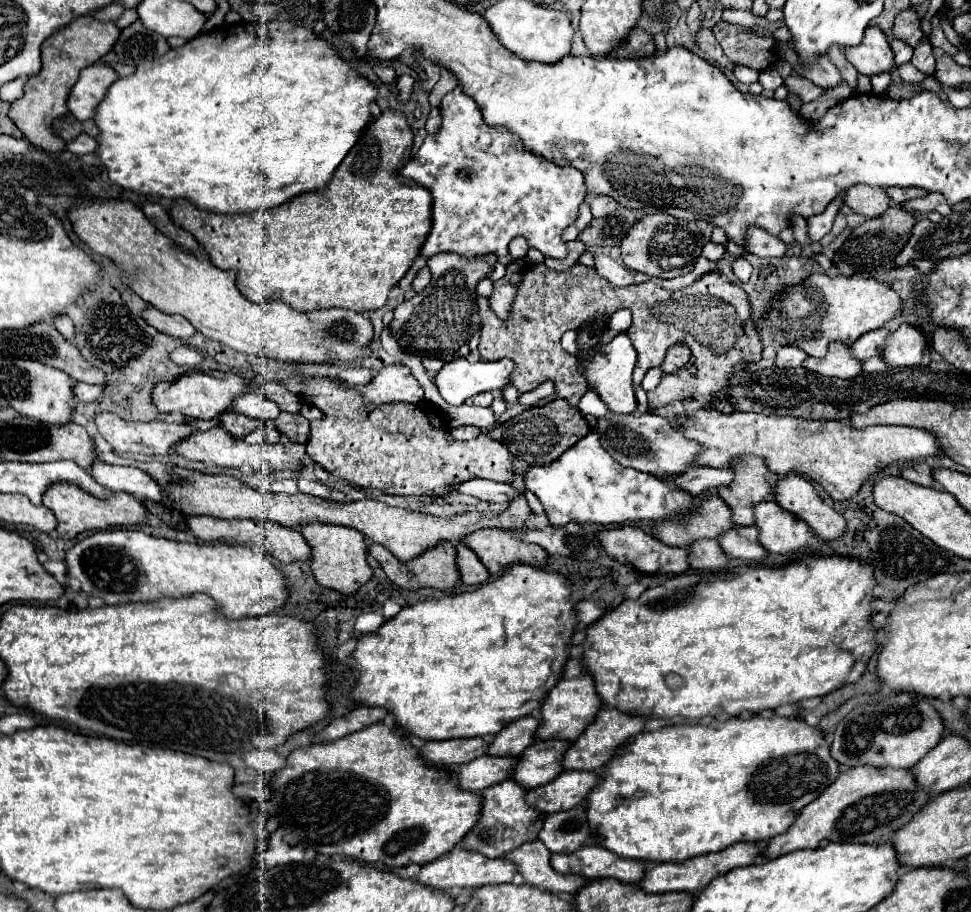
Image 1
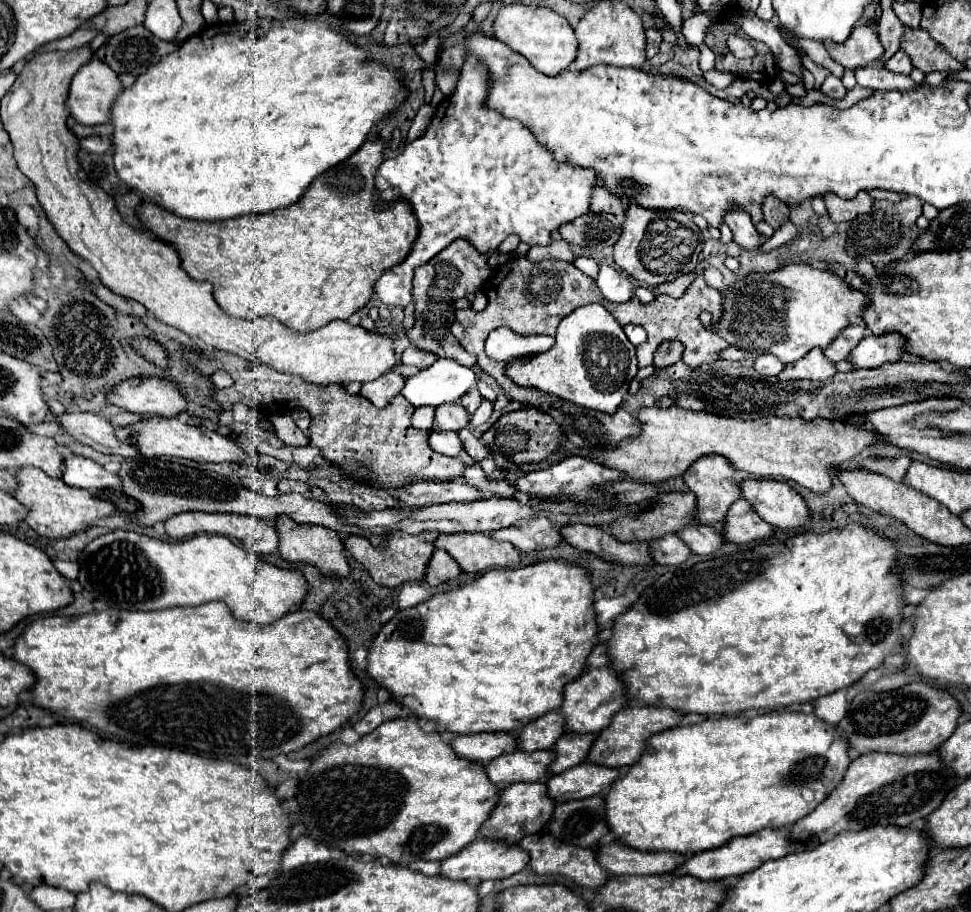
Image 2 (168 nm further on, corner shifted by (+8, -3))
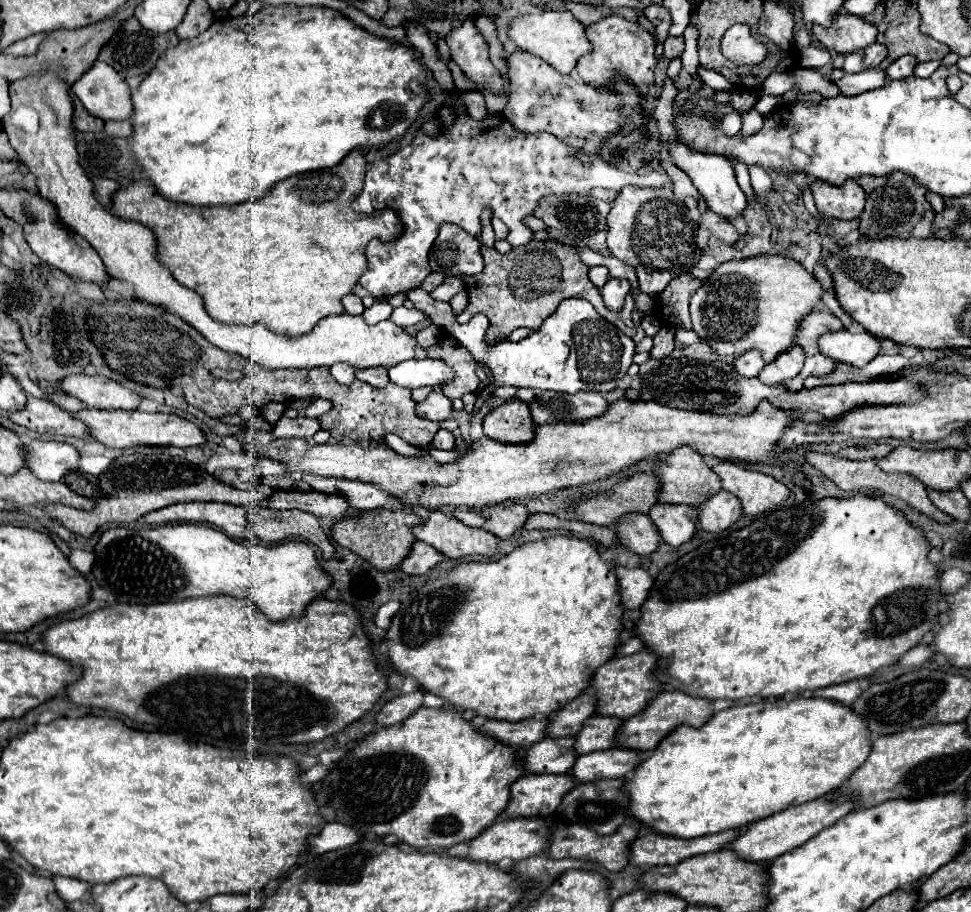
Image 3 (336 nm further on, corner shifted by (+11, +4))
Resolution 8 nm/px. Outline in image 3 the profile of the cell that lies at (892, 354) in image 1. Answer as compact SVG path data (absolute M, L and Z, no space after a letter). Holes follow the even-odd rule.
M828 332L818 338L818 350L832 358L852 366L864 366L880 354L880 340L866 332Z

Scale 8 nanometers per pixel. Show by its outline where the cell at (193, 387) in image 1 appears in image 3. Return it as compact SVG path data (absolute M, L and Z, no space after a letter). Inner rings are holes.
M72 374L60 380L58 390L70 394L84 402L88 408L102 410L134 410L140 402L140 396L130 392L118 382L106 380L102 376Z

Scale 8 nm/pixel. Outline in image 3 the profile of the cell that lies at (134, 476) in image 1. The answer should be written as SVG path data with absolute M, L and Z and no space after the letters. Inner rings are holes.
M30 440L24 442L24 462L30 472L48 482L62 482L68 470L78 468L78 450L66 442Z

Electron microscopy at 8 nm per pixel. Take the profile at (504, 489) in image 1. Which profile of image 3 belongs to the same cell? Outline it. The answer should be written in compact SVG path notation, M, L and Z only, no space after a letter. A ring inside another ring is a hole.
M338 480L336 494L342 496L356 510L372 510L372 508L398 510L402 508L402 504L396 504L396 500L388 500L388 496L384 496L378 488L372 488L372 484L352 484L350 480Z

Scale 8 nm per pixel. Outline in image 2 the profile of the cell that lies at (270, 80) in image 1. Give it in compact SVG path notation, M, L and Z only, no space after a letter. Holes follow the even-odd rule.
M251 19L251 21L243 21L243 23L215 23L215 25L207 25L207 27L203 27L199 33L195 33L193 37L189 37L185 43L181 43L181 47L179 47L177 51L165 55L159 63L155 63L155 65L149 67L143 75L139 75L137 81L135 81L131 87L123 89L123 91L117 95L117 99L113 101L113 107L111 107L111 111L109 111L109 113L111 113L109 119L111 119L111 125L113 125L113 129L115 129L113 135L111 135L113 157L115 157L115 171L117 171L117 177L119 177L123 183L127 183L133 191L139 191L141 195L145 195L145 197L151 199L153 203L157 203L157 205L165 207L167 211L171 211L171 213L175 213L175 215L179 215L179 217L185 217L185 219L197 219L197 221L217 221L217 219L221 219L221 221L223 221L223 219L233 219L233 217L241 217L241 215L249 215L249 213L269 213L269 211L287 207L287 205L291 205L291 203L297 203L297 201L303 197L303 193L309 189L311 181L313 181L317 175L321 175L321 173L327 171L329 167L341 163L341 161L347 159L351 153L355 153L355 151L367 141L367 137L369 137L373 125L379 123L379 119L381 119L383 115L387 115L389 111L397 109L397 107L405 101L405 97L407 97L407 89L401 85L399 75L395 73L395 69L371 61L369 55L367 55L363 49L353 47L347 39L343 39L343 35L331 31L325 23L321 23L321 21L317 21L317 19L313 19L313 21L309 21L309 19L287 19L287 21Z

